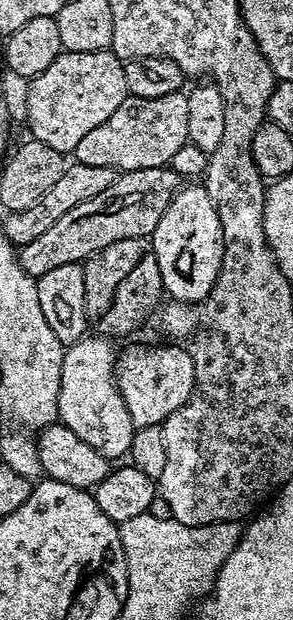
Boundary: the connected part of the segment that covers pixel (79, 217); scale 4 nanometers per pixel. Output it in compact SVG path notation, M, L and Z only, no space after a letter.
M169 166L160 168L138 168L132 172L121 172L115 176L112 186L100 192L93 199L86 199L72 207L67 214L60 215L55 223L52 223L48 230L39 235L37 239L32 239L32 243L21 246L17 250L18 263L29 277L35 279L48 275L55 267L65 265L76 265L86 262L90 256L96 252L104 250L112 243L130 238L149 238L153 236L156 224L160 223L160 217L167 210L168 203L181 188L182 178L178 173L169 169Z

